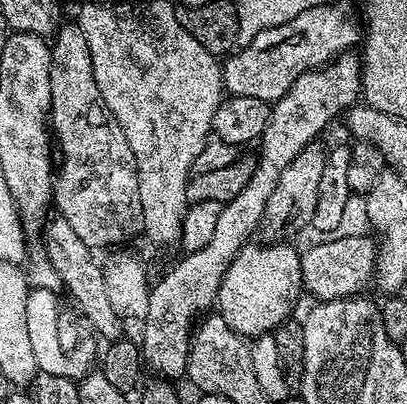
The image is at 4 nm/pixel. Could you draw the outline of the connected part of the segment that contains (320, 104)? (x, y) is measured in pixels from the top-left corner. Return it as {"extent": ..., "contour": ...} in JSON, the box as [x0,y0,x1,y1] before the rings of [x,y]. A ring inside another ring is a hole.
{"extent":[141,51,363,379],"contour":[[[353,51],[340,53],[327,66],[319,69],[310,69],[297,77],[293,86],[290,87],[286,95],[275,101],[271,105],[269,123],[265,125],[265,131],[259,140],[259,157],[255,159],[254,175],[247,181],[245,187],[235,197],[230,198],[224,205],[217,219],[213,237],[208,246],[203,247],[197,253],[184,254],[181,261],[175,264],[157,283],[152,284],[149,293],[148,315],[141,321],[143,327],[143,341],[141,340],[141,356],[148,370],[152,369],[163,379],[180,379],[187,376],[187,360],[191,350],[191,339],[193,336],[193,326],[200,315],[216,308],[221,279],[231,266],[233,259],[239,254],[251,240],[251,235],[260,228],[265,211],[265,205],[269,196],[272,195],[277,181],[285,171],[289,163],[297,157],[311,141],[316,140],[319,133],[339,114],[351,108],[358,102],[362,94],[363,67],[362,58]]]}

